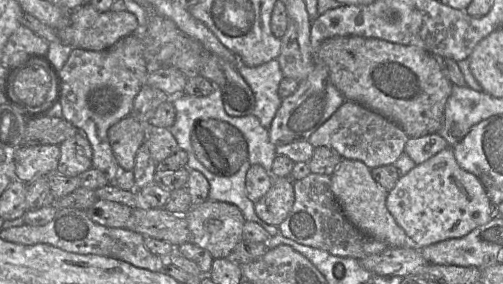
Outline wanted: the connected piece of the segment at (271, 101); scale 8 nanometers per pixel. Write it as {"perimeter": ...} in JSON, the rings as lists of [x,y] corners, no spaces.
{"perimeter":[[[271,60],[257,67],[247,67],[238,61],[238,71],[253,92],[253,114],[269,130],[282,101],[278,89],[283,75],[278,60]]]}

